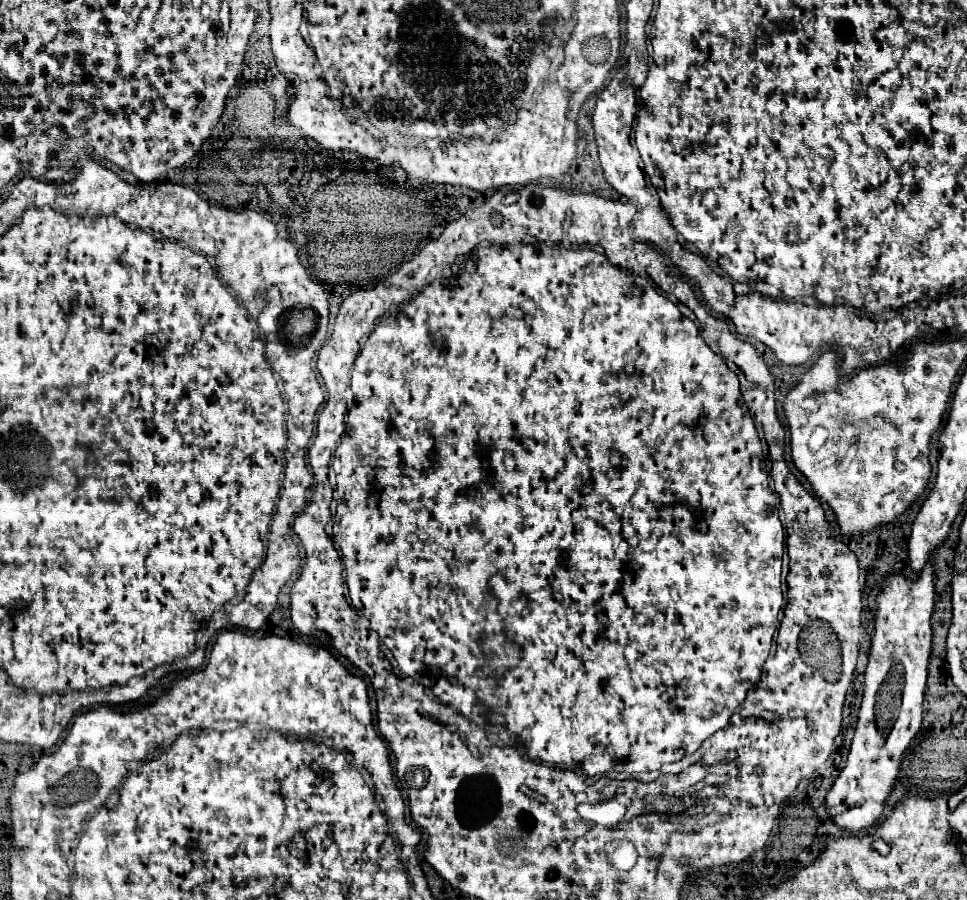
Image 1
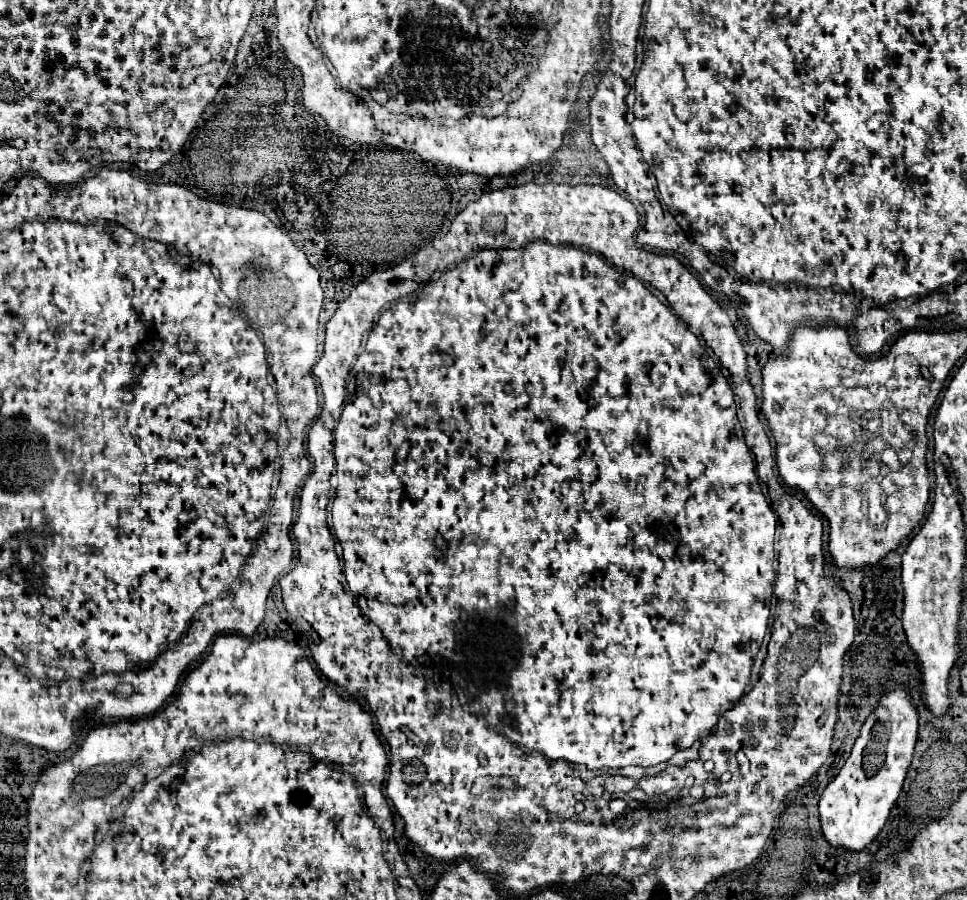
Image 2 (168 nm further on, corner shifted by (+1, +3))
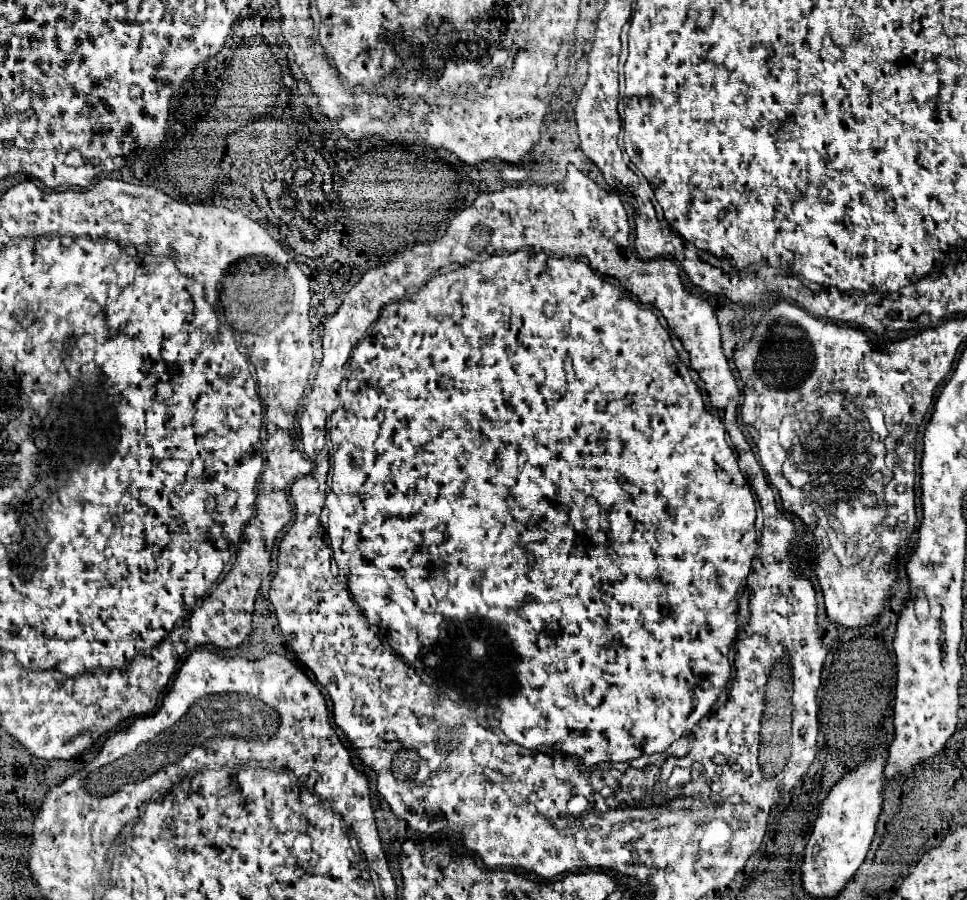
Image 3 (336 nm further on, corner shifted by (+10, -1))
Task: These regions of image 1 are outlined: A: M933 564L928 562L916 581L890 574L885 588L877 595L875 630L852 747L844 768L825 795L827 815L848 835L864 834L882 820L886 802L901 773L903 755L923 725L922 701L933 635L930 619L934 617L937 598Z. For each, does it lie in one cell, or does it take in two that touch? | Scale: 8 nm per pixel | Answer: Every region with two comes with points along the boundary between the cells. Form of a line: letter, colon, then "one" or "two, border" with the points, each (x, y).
A: one

